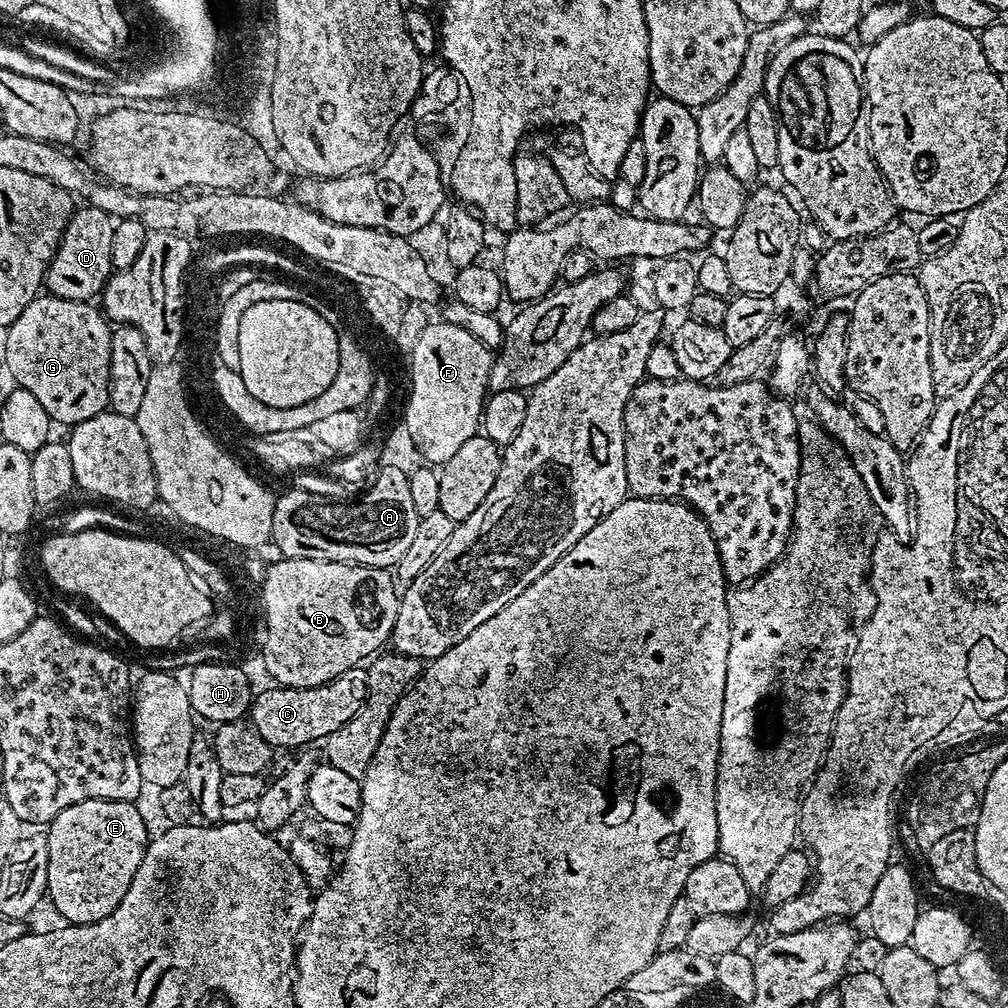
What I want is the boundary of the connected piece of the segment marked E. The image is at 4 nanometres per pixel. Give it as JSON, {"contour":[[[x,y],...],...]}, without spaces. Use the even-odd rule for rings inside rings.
{"contour":[[[83,800],[74,806],[66,806],[52,823],[47,825],[48,849],[48,891],[47,899],[52,899],[61,921],[68,924],[96,924],[106,918],[122,902],[126,890],[130,890],[132,875],[144,857],[148,848],[150,831],[137,805],[130,800]]]}

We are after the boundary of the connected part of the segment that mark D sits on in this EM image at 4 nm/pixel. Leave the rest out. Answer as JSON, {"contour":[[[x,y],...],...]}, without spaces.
{"contour":[[[80,206],[73,211],[66,230],[62,234],[56,253],[44,275],[43,287],[51,295],[67,300],[87,300],[101,295],[102,289],[112,275],[111,251],[116,225],[106,210]]]}

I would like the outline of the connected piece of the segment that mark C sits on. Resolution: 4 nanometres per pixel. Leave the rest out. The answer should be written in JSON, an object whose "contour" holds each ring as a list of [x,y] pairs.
{"contour":[[[357,666],[313,688],[275,686],[265,692],[255,693],[250,705],[250,721],[273,749],[300,750],[313,742],[327,740],[330,734],[334,734],[334,730],[346,726],[346,722],[350,722],[350,718],[362,710],[367,697],[368,673],[363,667]]]}

